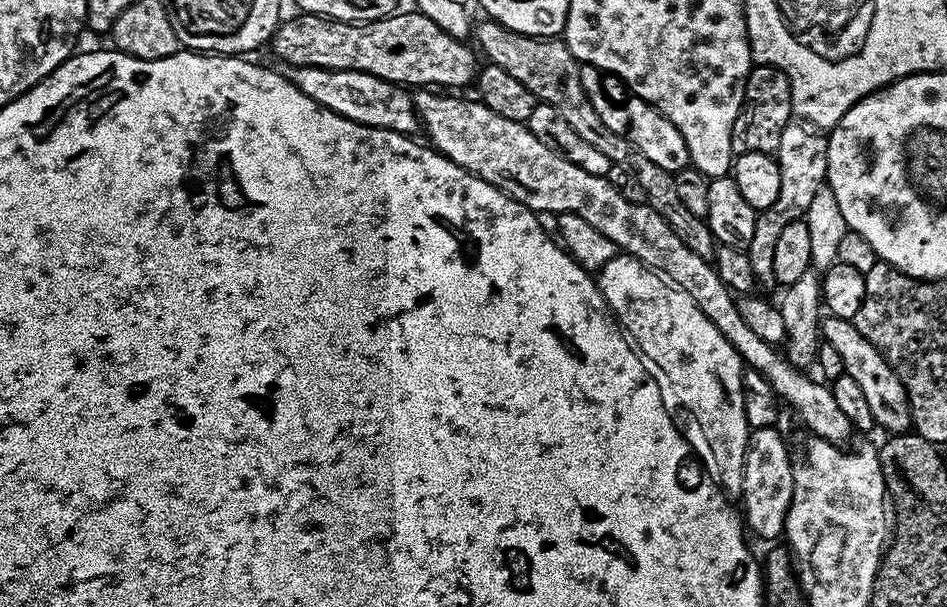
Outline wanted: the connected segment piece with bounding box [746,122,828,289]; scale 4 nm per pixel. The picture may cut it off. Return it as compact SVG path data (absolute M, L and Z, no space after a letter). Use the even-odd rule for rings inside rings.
M790 122L782 130L782 138L778 142L778 150L774 153L782 183L778 189L778 198L774 198L774 206L759 209L754 222L754 238L750 238L747 248L750 266L754 266L756 283L761 289L777 287L774 274L774 249L782 230L790 226L790 222L803 220L806 210L810 210L810 202L818 195L818 190L826 186L828 179L828 142L827 139L808 140L809 125L803 122Z

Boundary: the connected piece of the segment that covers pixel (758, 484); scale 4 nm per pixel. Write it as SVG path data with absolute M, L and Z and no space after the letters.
M779 427L754 428L748 437L748 453L744 459L744 490L742 516L749 533L761 536L768 542L783 537L786 514L794 494L794 459L788 453L788 444L780 437Z

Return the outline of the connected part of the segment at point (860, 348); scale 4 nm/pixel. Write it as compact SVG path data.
M825 315L822 320L823 343L834 346L838 354L842 354L842 362L847 376L858 382L858 387L870 406L870 414L874 414L877 425L888 434L904 434L912 428L912 405L908 403L908 395L904 384L894 374L894 370L884 360L884 355L877 350L858 330L850 320L837 316Z

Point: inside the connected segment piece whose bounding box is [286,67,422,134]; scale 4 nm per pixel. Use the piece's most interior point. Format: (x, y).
(364, 98)

